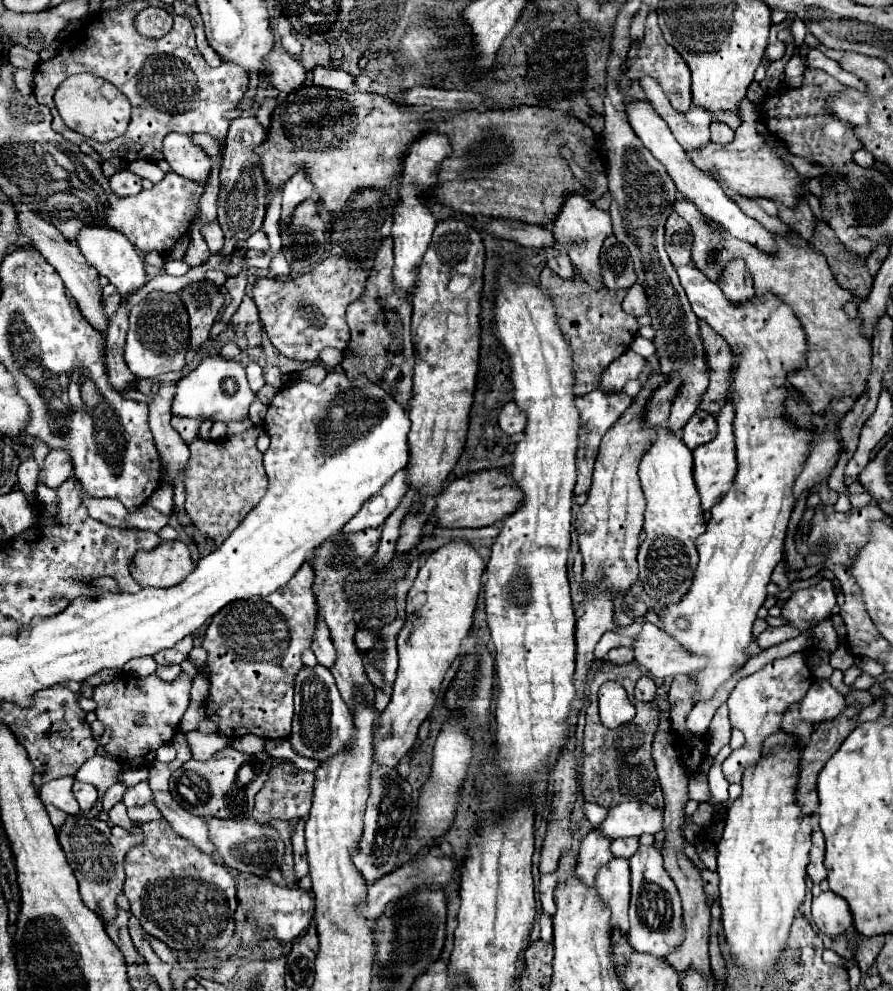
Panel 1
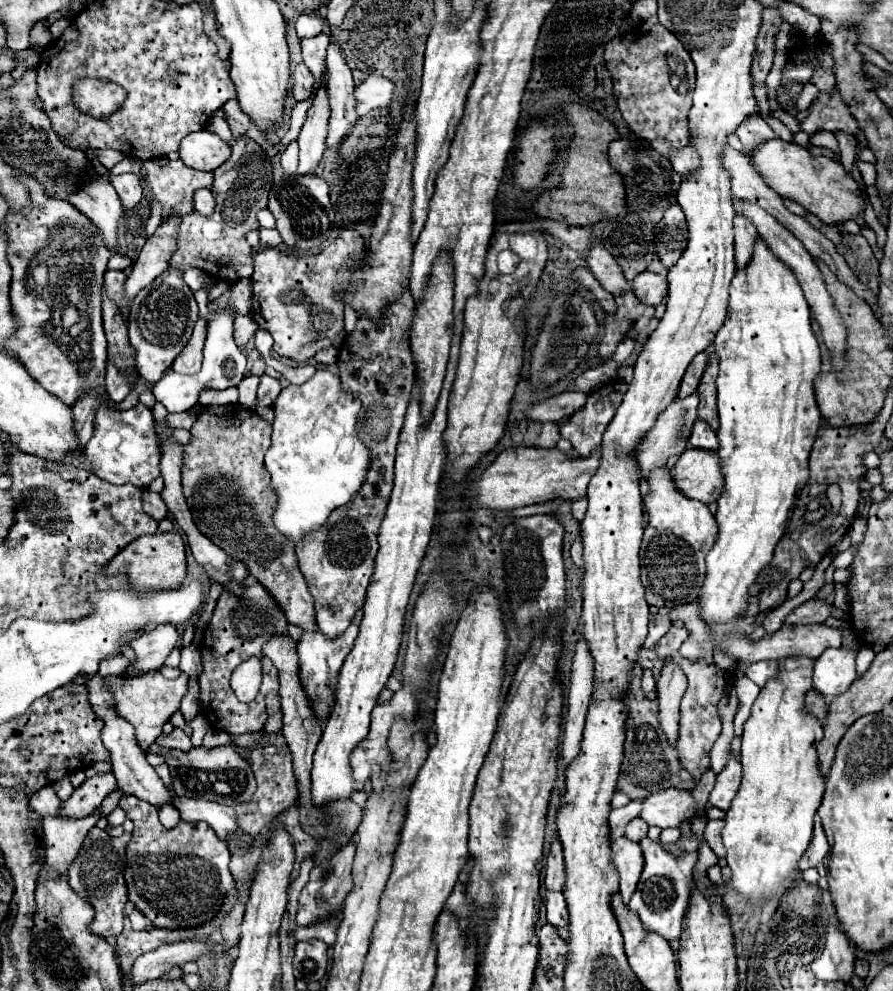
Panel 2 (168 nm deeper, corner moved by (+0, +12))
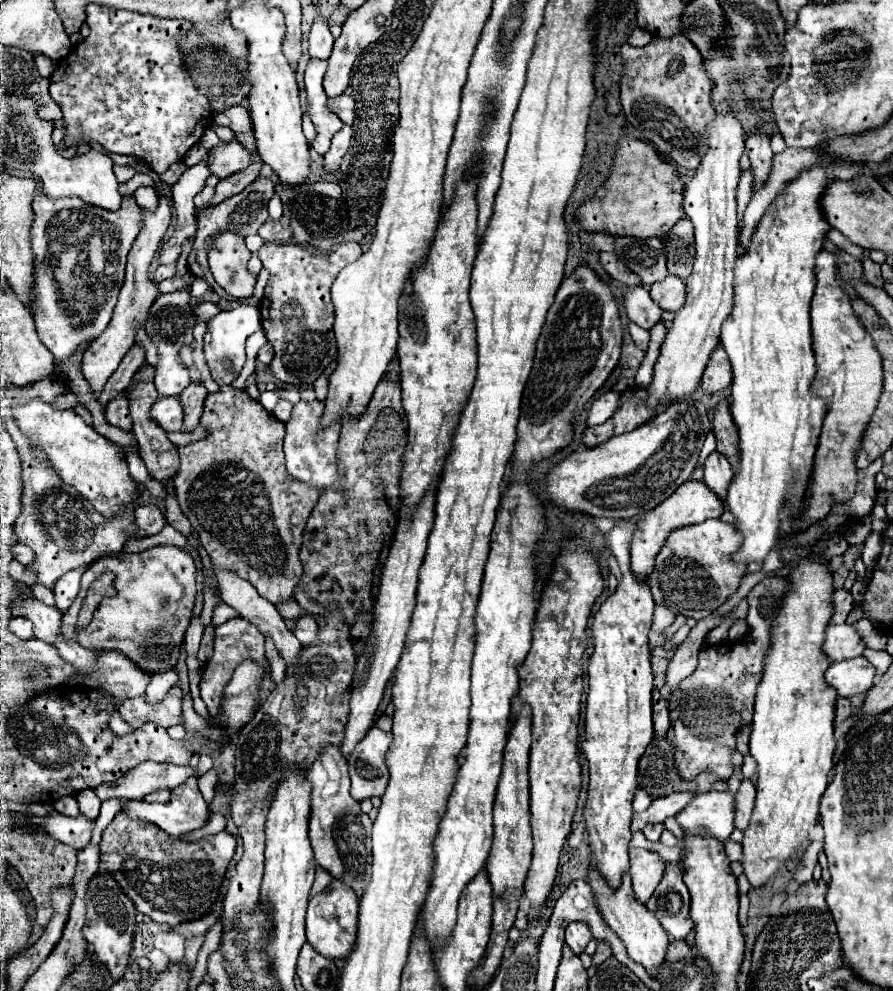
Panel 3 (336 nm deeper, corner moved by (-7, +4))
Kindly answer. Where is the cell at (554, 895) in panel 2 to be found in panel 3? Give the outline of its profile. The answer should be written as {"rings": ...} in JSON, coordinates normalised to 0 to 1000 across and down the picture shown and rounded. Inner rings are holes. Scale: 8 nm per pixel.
{"rings":[[[638,931],[634,935],[634,952],[643,960],[643,964],[649,964],[656,958],[661,948],[663,948],[663,943],[654,931]]]}

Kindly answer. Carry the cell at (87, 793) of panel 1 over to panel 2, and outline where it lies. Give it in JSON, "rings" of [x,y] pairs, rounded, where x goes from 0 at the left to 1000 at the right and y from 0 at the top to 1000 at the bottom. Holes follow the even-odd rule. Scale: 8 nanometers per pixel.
{"rings":[[[127,778],[122,780],[109,780],[100,786],[95,786],[95,790],[91,790],[82,802],[68,812],[68,822],[71,824],[95,824],[100,822],[106,814],[113,812],[113,808],[127,798],[131,796],[131,786],[127,782]]]}

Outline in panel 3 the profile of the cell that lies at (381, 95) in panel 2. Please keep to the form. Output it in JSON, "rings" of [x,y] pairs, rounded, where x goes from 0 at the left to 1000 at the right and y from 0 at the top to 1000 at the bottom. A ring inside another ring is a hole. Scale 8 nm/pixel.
{"rings":[[[381,96],[381,100],[367,100],[367,110],[372,114],[376,114],[383,120],[383,124],[387,124],[387,126],[396,124],[399,108],[396,108],[396,100],[394,98]]]}

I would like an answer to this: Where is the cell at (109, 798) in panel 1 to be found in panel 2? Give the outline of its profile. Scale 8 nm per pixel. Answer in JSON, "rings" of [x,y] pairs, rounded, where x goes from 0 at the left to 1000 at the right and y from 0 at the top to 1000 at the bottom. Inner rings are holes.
{"rings":[[[106,816],[93,826],[73,826],[73,824],[50,824],[50,875],[75,881],[82,865],[91,857],[95,841],[111,828],[113,816]]]}

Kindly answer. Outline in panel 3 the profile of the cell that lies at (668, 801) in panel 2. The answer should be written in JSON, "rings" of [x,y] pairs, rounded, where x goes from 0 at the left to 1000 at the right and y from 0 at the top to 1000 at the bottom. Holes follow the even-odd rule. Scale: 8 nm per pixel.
{"rings":[[[795,798],[779,802],[777,808],[757,822],[757,828],[768,841],[782,843],[793,839],[806,849],[813,849],[822,839],[822,806],[817,798]]]}

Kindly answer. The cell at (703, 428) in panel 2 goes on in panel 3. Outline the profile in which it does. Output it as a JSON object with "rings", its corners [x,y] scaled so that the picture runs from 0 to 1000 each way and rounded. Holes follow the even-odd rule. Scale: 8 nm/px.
{"rings":[[[802,455],[793,459],[793,463],[788,465],[788,487],[811,506],[811,499],[815,497],[815,487],[820,487],[820,471],[811,463],[811,459]]]}

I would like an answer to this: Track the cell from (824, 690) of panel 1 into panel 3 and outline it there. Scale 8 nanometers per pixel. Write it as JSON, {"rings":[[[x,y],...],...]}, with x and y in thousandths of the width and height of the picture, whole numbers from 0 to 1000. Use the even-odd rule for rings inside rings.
{"rings":[[[965,661],[959,665],[932,669],[925,677],[925,687],[938,697],[941,703],[956,703],[970,699],[976,693],[979,681],[979,671]]]}

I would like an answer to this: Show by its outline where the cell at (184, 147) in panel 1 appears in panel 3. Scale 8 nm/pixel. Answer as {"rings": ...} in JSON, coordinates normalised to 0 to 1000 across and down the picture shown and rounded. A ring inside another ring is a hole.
{"rings":[[[267,142],[244,146],[233,160],[235,160],[237,175],[244,177],[246,181],[253,181],[253,179],[267,175],[282,164],[280,152],[275,148],[271,148]]]}

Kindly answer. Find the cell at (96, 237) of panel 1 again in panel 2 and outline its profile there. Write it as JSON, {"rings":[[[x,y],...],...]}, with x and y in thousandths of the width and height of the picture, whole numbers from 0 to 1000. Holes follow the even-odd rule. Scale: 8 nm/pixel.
{"rings":[[[109,177],[106,183],[97,185],[95,191],[88,191],[82,197],[80,205],[82,209],[86,209],[86,213],[91,213],[95,219],[102,221],[120,253],[133,255],[135,251],[131,245],[131,229],[133,229],[135,219],[140,217],[140,211],[129,191],[122,187],[120,179]]]}

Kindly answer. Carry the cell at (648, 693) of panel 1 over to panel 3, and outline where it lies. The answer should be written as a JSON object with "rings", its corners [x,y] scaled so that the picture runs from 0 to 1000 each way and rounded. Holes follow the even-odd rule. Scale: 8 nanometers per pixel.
{"rings":[[[737,695],[730,697],[730,713],[732,713],[732,742],[744,744],[750,736],[750,726],[748,726],[748,709]]]}

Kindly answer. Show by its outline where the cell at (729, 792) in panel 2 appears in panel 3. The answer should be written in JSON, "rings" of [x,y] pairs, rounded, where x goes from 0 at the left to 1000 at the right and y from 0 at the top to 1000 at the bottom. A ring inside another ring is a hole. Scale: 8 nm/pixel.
{"rings":[[[833,786],[824,800],[824,837],[829,837],[829,839],[835,839],[835,835],[838,835],[840,820],[844,816],[844,804],[847,804],[847,796],[844,796],[842,788]]]}

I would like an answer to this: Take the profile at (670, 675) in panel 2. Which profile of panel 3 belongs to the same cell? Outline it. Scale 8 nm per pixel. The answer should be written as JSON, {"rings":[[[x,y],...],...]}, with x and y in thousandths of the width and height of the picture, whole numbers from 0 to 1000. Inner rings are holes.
{"rings":[[[791,629],[779,631],[770,639],[768,647],[755,657],[755,663],[750,665],[750,671],[748,671],[748,677],[746,677],[746,689],[753,697],[759,697],[759,689],[777,679],[777,675],[782,671],[782,659],[786,655],[791,639],[793,639]]]}

